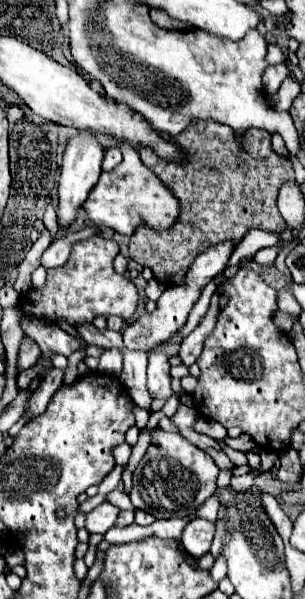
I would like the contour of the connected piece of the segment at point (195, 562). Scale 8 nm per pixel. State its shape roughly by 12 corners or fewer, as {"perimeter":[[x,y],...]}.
{"perimeter":[[185,551],[185,559],[191,567],[209,571],[213,567],[211,553],[203,555],[201,559],[193,559]]}

